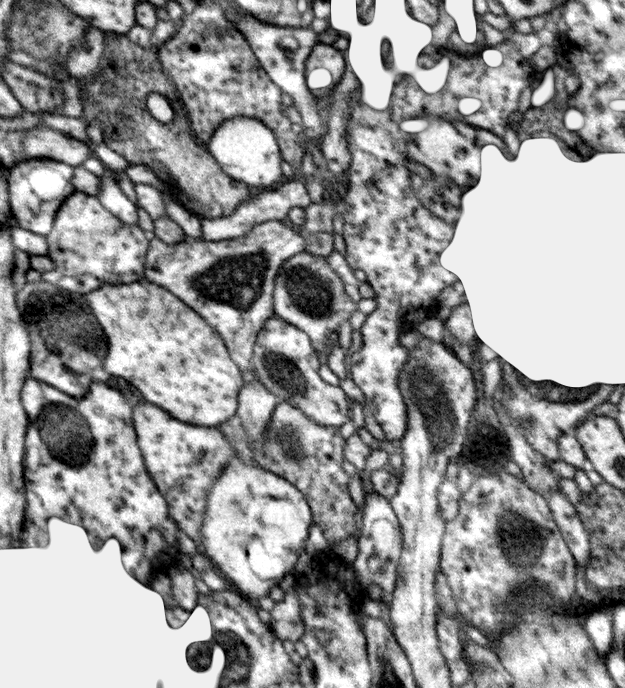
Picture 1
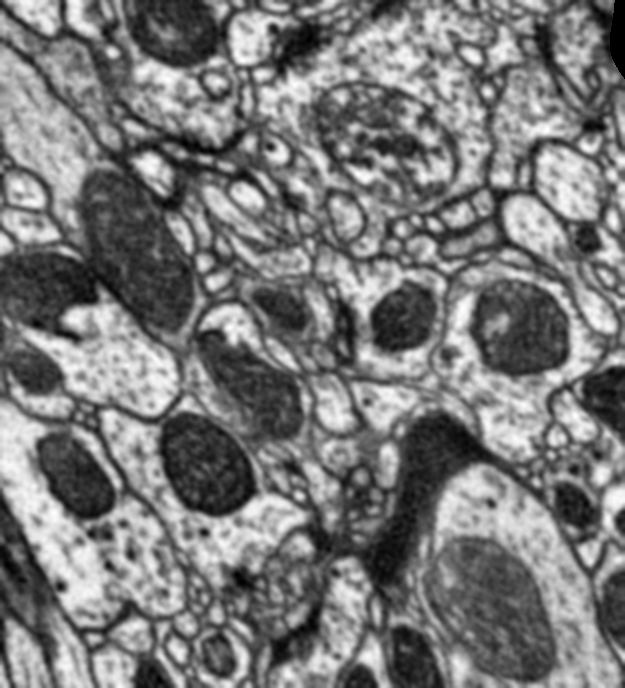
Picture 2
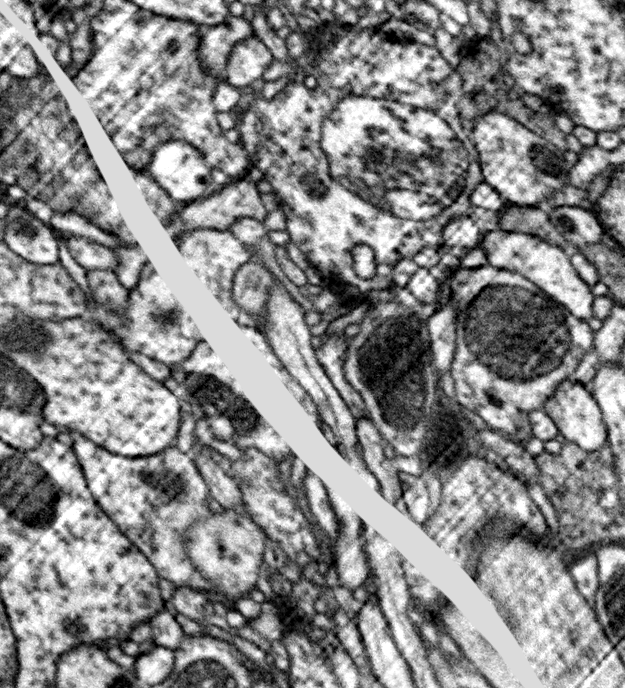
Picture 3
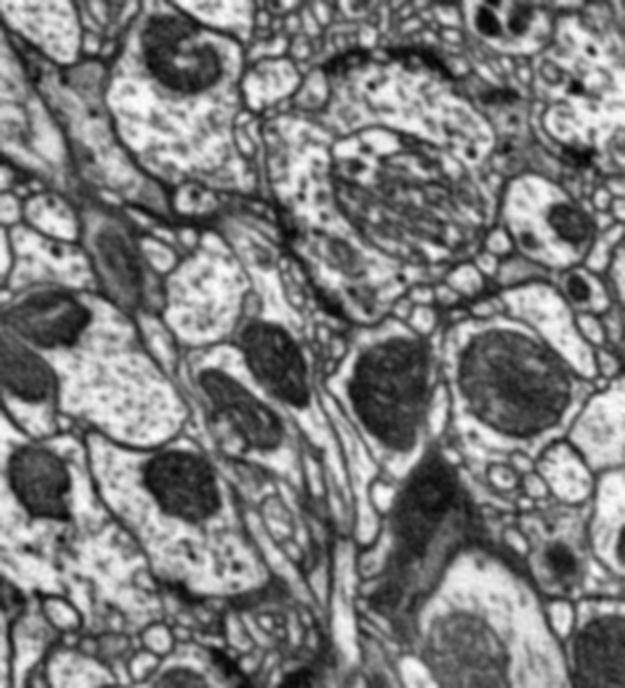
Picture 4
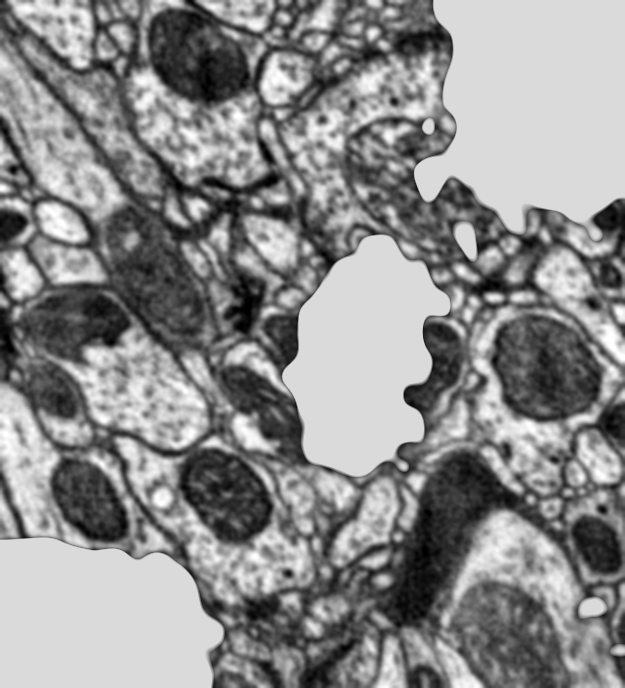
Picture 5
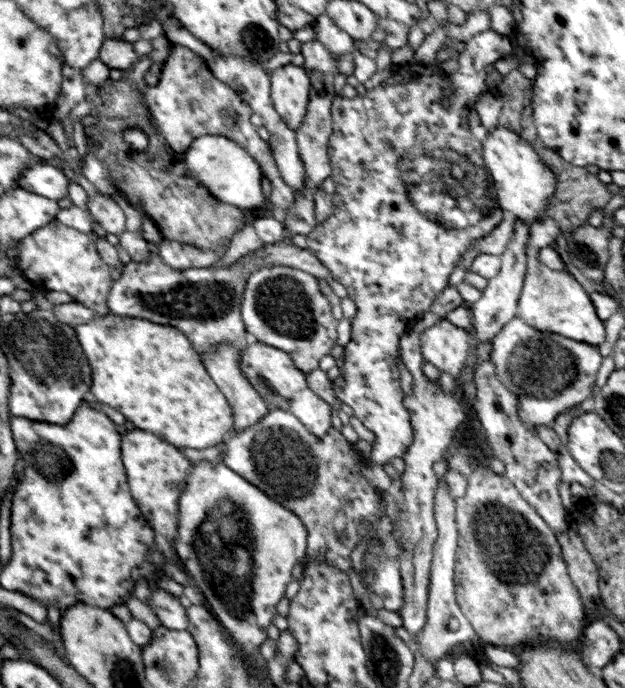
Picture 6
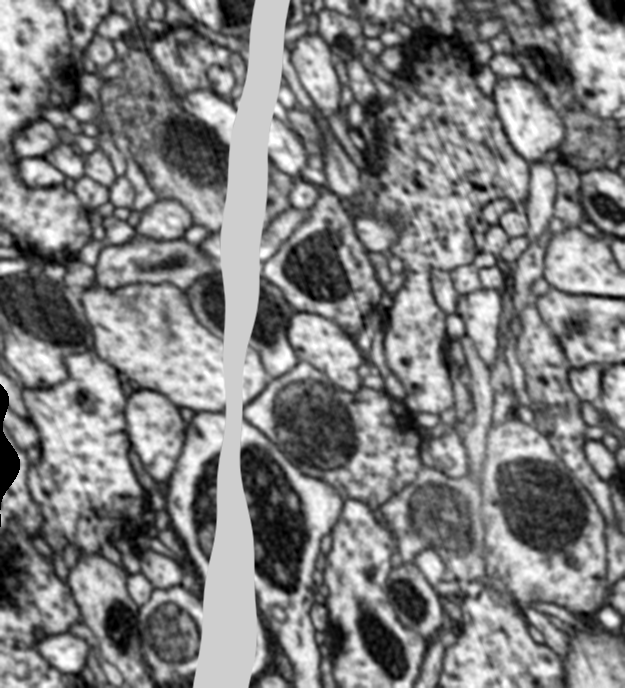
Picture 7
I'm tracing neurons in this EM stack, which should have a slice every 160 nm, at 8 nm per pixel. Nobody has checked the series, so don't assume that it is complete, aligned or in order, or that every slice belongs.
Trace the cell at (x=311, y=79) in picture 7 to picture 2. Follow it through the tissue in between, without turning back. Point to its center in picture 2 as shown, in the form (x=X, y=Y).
(x=250, y=34)

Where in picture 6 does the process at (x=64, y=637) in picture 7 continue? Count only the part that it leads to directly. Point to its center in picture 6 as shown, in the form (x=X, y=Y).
(x=27, y=683)

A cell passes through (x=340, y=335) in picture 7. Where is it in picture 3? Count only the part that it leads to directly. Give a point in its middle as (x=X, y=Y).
(x=216, y=385)

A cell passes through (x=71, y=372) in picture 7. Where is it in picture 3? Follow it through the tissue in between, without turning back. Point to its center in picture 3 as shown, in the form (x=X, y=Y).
(x=68, y=577)

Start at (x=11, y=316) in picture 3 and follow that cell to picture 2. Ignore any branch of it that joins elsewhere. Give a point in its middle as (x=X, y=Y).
(x=31, y=229)

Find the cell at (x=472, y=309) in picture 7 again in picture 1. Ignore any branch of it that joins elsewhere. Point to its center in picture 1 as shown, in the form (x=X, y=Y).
(x=466, y=322)

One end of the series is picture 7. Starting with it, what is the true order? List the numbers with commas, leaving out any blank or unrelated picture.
7, 6, 1, 3, 4, 5, 2

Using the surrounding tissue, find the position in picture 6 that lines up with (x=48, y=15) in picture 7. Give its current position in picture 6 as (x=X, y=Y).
(x=44, y=46)

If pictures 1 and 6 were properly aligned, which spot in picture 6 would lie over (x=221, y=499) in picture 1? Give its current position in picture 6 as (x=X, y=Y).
(x=214, y=523)

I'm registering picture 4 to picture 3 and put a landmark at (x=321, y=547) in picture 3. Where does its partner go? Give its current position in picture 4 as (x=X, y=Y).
(x=319, y=558)

